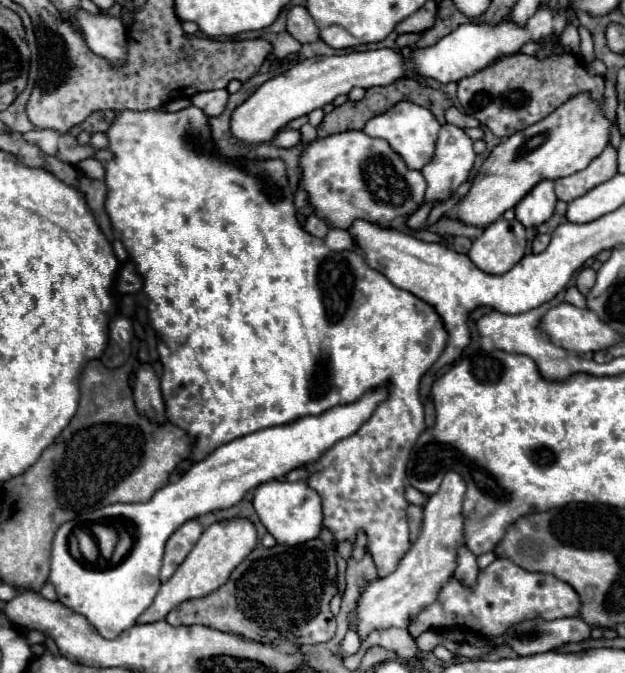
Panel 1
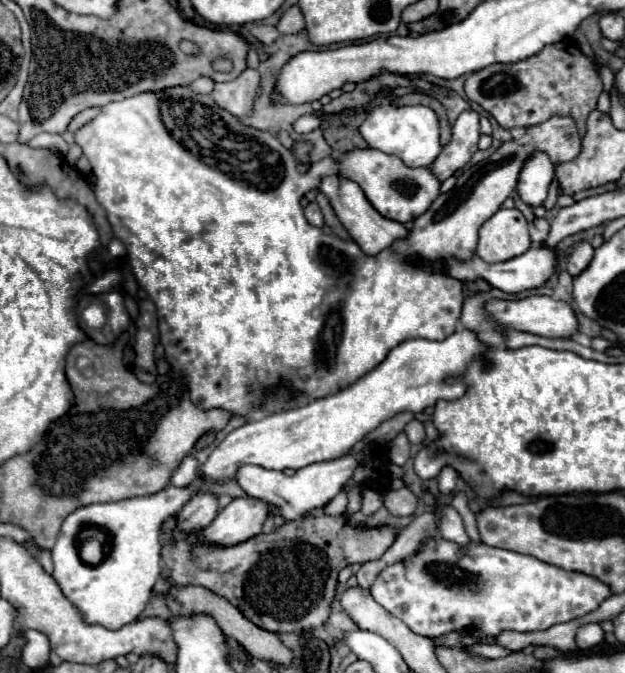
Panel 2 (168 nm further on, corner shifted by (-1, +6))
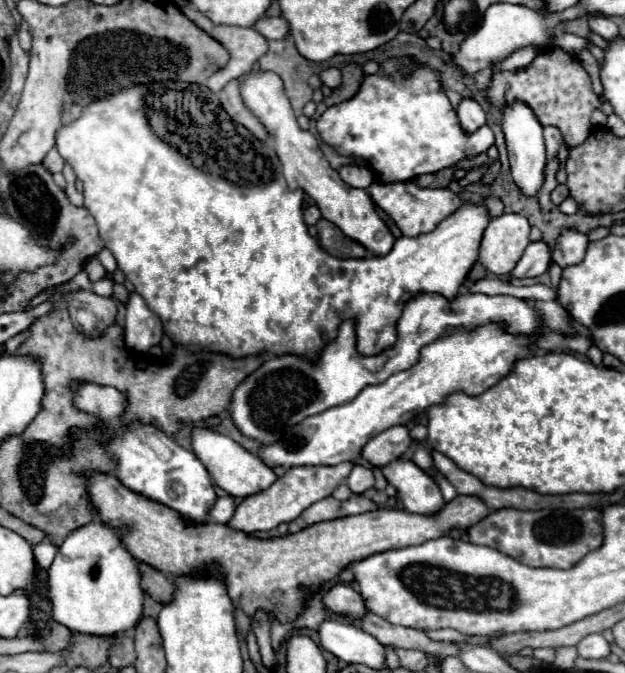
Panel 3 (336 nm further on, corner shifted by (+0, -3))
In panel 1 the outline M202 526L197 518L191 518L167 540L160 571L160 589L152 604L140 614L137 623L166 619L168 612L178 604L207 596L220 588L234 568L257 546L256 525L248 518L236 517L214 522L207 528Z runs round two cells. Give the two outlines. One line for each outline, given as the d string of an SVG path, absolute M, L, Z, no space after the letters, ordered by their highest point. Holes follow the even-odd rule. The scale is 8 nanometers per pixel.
M242 517L217 521L205 528L184 562L166 582L161 582L154 601L140 614L137 623L146 624L166 619L168 612L178 604L207 596L213 590L220 588L228 580L234 568L257 546L256 530L256 525L251 520Z
M191 518L184 522L167 540L160 571L161 582L166 582L174 574L178 566L184 562L190 550L194 548L196 542L200 539L200 535L204 532L205 528L202 526L197 518Z

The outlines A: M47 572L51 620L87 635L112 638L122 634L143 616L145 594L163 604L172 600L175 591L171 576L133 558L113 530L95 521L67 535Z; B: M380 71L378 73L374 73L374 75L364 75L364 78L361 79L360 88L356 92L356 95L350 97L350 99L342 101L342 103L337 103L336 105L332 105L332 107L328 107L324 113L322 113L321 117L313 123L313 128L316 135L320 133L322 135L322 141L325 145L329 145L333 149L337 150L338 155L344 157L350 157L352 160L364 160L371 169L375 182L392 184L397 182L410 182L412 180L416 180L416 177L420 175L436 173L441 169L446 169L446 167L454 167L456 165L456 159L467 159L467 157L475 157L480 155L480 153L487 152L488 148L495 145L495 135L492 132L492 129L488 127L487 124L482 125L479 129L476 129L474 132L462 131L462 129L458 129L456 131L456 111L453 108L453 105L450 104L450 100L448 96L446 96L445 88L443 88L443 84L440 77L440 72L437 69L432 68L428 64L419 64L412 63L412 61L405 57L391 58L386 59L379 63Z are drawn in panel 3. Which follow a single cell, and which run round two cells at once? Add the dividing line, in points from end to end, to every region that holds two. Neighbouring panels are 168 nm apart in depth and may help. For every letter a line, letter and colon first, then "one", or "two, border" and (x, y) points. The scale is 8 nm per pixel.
A: two, border (139, 562), (139, 584), (145, 593)
B: one

